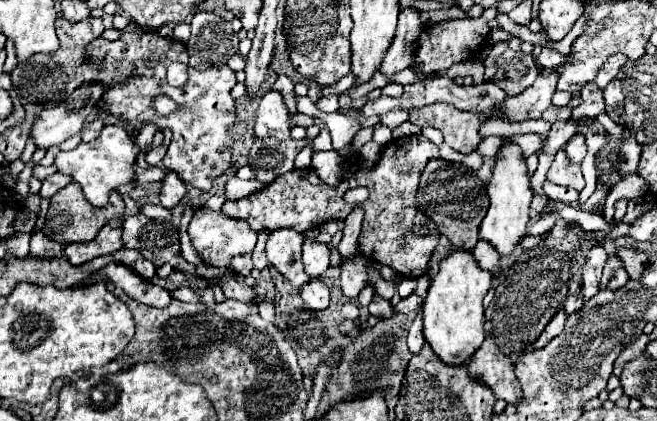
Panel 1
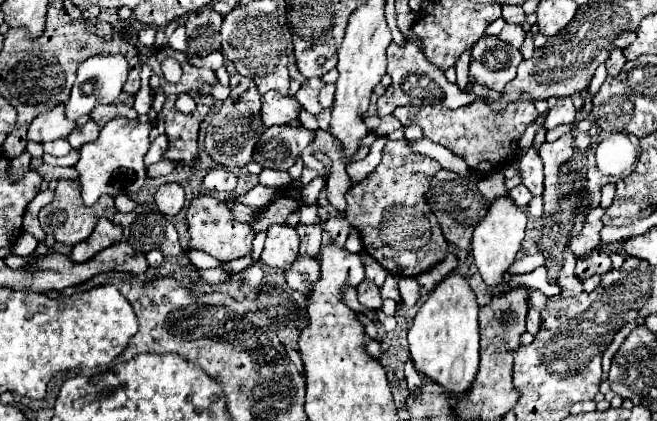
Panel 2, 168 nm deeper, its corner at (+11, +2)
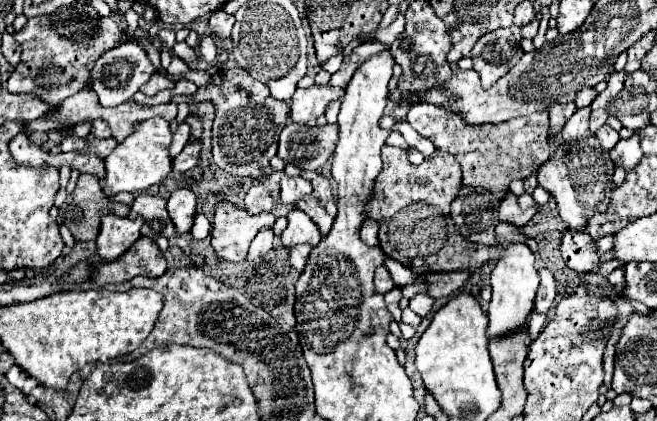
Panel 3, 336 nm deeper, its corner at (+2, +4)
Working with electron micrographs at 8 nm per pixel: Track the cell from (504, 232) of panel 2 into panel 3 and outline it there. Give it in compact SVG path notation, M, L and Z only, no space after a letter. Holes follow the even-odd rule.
M509 243L501 251L501 257L497 259L497 265L491 271L489 283L493 287L493 297L491 297L489 309L487 309L487 317L489 317L487 337L489 339L501 337L501 335L515 331L517 327L527 325L527 321L529 321L527 315L533 309L535 291L539 287L539 275L535 269L535 255L531 253L531 249L525 243Z

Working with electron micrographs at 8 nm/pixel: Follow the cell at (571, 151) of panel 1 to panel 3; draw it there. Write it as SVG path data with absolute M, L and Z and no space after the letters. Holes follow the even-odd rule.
M603 125L599 131L597 131L597 139L601 143L601 149L609 151L617 141L619 141L619 133L615 129L611 129L609 125Z

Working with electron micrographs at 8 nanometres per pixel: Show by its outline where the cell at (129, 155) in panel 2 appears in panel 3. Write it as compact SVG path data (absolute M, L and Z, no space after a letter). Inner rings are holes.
M153 117L145 123L137 123L133 133L127 139L123 139L109 157L105 157L107 175L105 175L103 193L107 197L113 197L121 191L141 193L151 185L163 181L169 175L171 161L173 161L167 153L169 143L171 143L171 131L169 131L169 123L163 117Z

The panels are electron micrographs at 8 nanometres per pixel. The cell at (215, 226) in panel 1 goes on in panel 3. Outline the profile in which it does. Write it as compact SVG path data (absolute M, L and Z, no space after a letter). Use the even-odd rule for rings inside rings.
M219 201L213 213L211 245L219 259L243 261L247 257L249 245L263 227L273 227L273 213L249 215L229 201Z

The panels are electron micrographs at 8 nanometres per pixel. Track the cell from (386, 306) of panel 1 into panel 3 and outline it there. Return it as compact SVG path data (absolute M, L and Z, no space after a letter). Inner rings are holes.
M383 265L383 267L379 267L379 269L375 271L373 285L375 285L375 291L377 291L377 293L381 293L381 295L385 295L387 291L391 291L391 289L395 287L395 283L391 281L391 275L389 275L389 271L387 271L387 267L385 267L385 265Z

